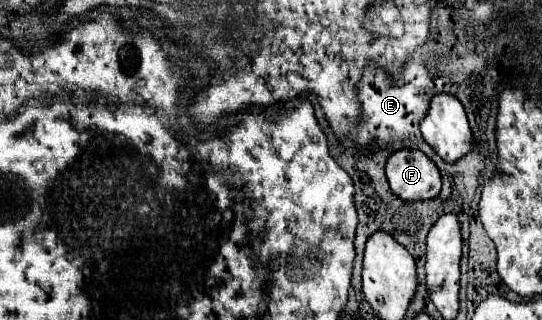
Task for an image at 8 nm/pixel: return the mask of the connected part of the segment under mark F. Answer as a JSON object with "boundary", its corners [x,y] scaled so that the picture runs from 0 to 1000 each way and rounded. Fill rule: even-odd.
{"boundary":[[[732,469],[714,500],[714,563],[740,625],[795,625],[814,594],[814,544],[777,469]]]}

